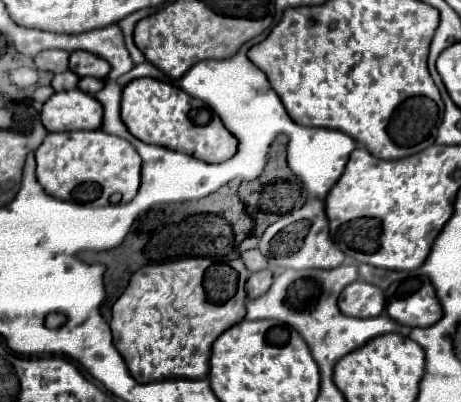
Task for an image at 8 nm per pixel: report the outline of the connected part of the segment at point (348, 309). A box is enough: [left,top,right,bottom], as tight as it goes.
[338,280,386,318]

